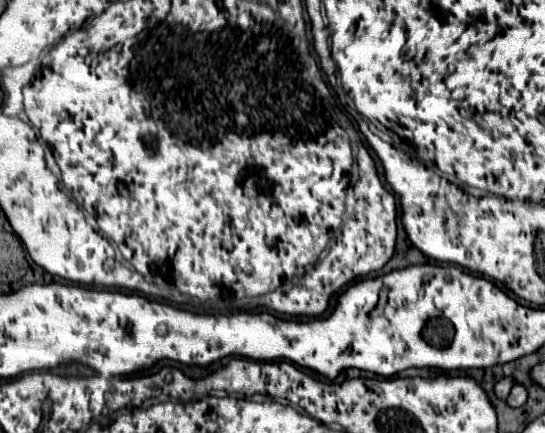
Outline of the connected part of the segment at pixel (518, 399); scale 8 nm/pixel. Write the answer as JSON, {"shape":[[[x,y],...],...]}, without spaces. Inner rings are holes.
{"shape":[[[516,384],[516,386],[512,386],[512,390],[510,390],[508,398],[506,398],[506,404],[508,404],[508,406],[512,406],[512,408],[518,408],[518,406],[522,406],[522,404],[526,402],[526,398],[528,398],[526,388]]]}

